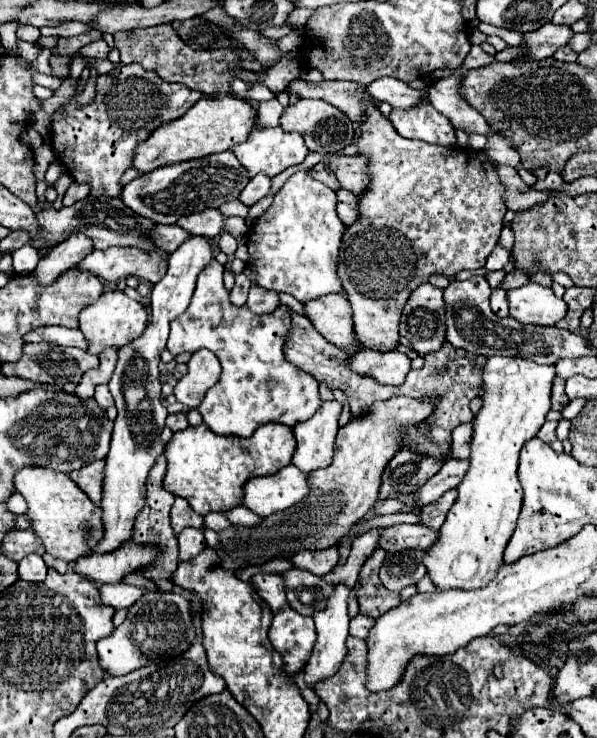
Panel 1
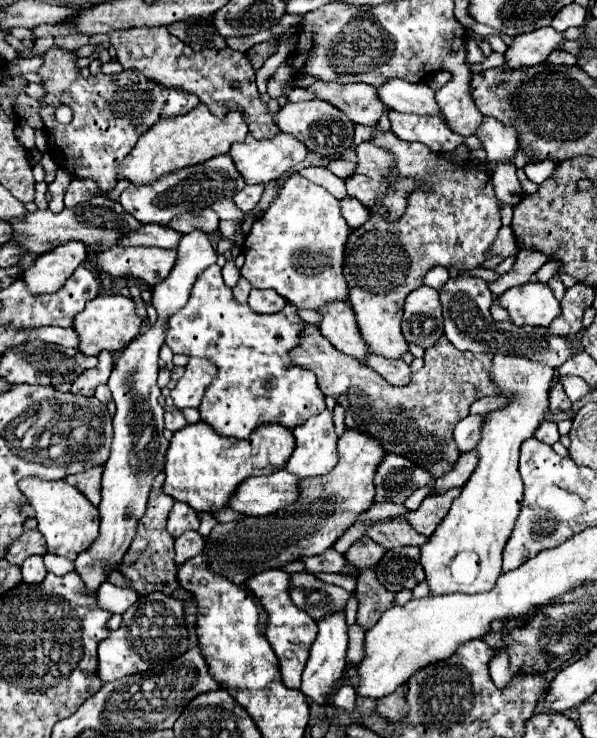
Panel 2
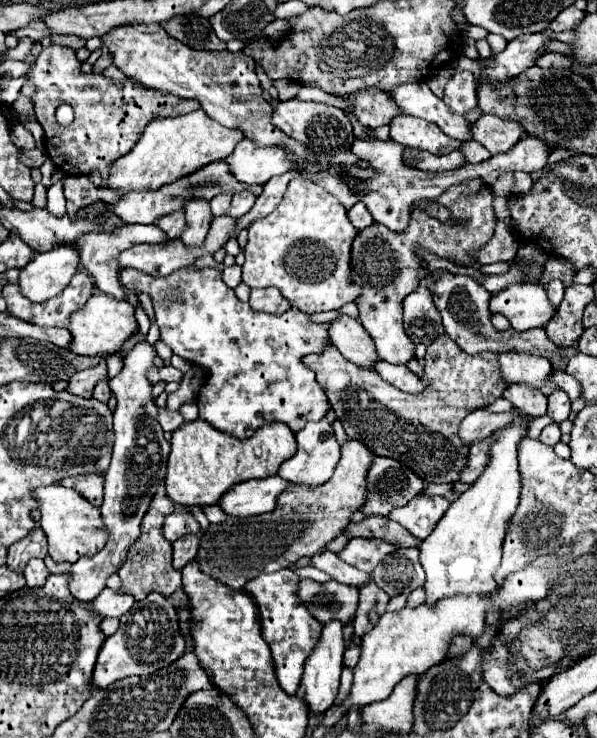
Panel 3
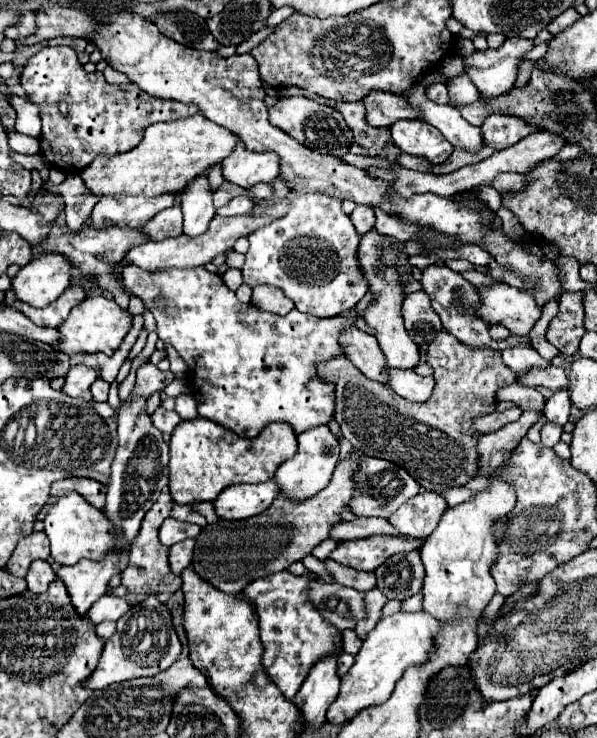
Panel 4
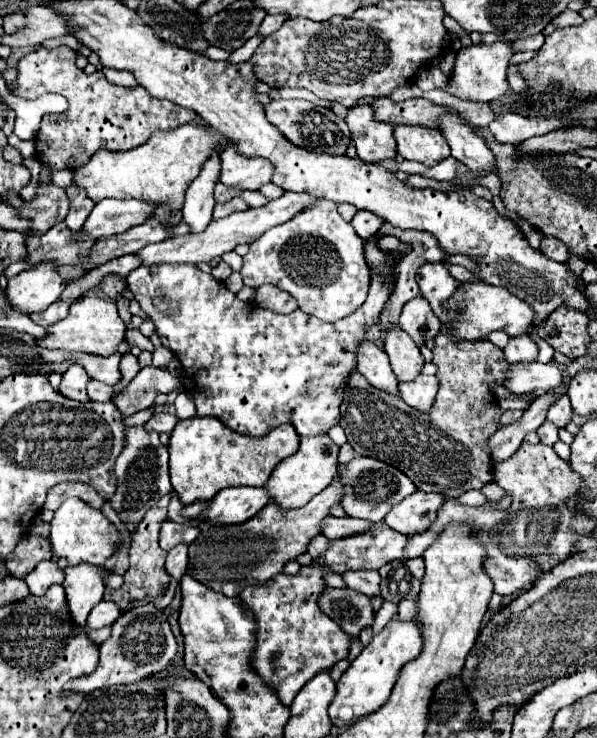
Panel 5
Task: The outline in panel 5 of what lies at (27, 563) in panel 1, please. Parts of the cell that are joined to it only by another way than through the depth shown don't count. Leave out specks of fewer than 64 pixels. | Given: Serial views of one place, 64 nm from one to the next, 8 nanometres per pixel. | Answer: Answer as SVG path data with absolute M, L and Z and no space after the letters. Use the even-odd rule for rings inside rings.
M48 560L48 562L40 562L36 564L36 568L24 578L28 588L30 588L30 594L44 594L52 584L62 584L64 582L64 574L62 570L56 566L54 560Z

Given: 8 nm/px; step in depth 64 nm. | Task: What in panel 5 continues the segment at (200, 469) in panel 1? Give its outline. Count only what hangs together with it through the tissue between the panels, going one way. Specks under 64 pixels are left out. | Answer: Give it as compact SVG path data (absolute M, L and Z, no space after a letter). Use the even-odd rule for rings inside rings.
M216 418L180 420L170 436L170 480L182 504L196 500L210 502L220 490L230 486L260 486L266 484L272 470L296 452L300 438L290 424L280 424L260 438L250 438L232 432Z

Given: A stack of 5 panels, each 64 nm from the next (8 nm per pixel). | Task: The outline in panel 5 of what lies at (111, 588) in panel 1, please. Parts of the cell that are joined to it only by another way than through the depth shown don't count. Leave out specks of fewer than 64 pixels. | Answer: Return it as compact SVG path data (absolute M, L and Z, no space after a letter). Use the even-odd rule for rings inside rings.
M102 600L102 602L98 602L98 604L92 608L86 626L88 626L88 628L102 628L102 626L106 626L106 624L114 624L114 622L120 618L120 614L122 614L122 610L120 610L120 606L118 606L116 602Z

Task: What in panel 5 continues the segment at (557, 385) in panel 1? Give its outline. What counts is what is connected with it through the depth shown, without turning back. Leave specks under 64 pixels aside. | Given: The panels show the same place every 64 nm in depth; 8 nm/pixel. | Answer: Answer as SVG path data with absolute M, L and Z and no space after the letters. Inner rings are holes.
M560 394L556 398L556 402L548 408L548 416L546 416L550 422L554 422L558 428L564 428L570 418L572 418L572 406L570 406L570 400L566 394Z

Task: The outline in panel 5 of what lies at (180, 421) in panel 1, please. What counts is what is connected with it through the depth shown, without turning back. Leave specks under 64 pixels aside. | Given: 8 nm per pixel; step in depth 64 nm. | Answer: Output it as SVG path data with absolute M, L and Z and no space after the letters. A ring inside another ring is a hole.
M156 412L156 414L146 422L146 428L154 428L156 432L166 432L166 434L170 434L176 424L178 424L176 414L170 414L170 412Z

